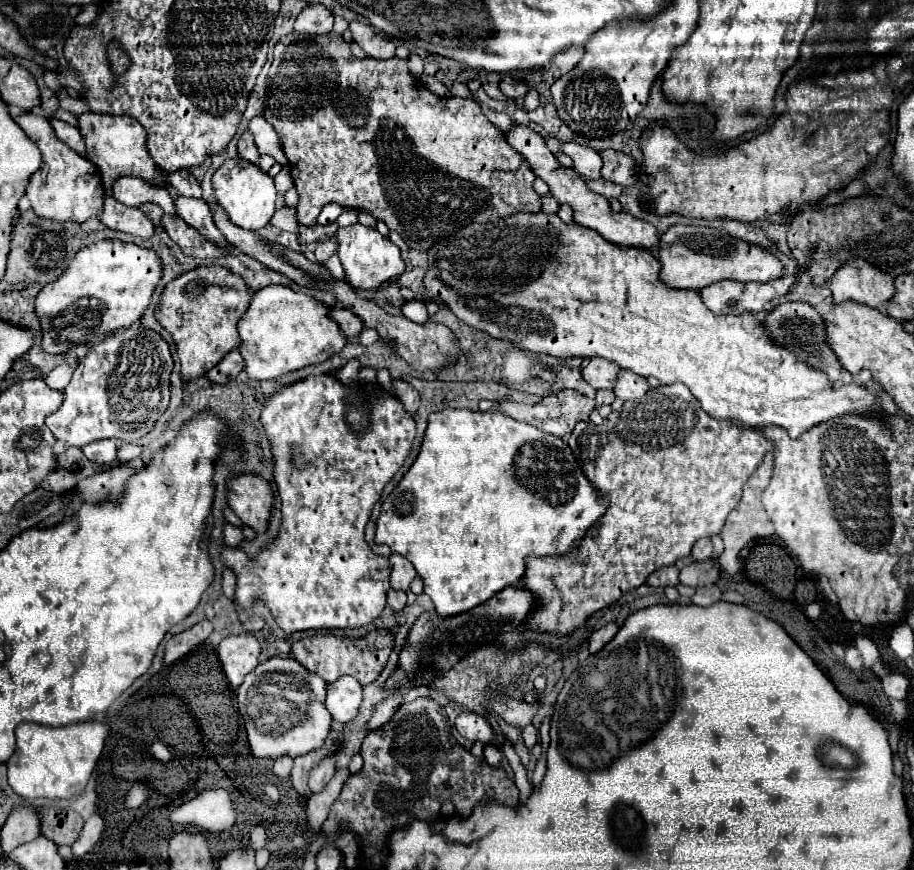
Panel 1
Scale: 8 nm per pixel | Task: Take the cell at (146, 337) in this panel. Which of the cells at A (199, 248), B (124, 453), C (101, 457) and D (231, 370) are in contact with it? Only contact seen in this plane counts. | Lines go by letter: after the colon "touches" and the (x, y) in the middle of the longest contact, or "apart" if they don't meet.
A: apart
B: touches (127, 443)
C: touches (100, 439)
D: apart

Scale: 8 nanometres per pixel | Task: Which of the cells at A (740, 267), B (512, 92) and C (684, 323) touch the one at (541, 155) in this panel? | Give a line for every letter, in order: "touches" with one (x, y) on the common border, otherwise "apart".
A: touches (658, 242)
B: apart
C: touches (609, 240)

